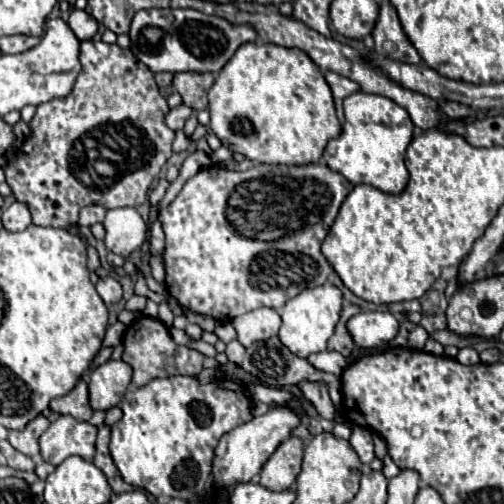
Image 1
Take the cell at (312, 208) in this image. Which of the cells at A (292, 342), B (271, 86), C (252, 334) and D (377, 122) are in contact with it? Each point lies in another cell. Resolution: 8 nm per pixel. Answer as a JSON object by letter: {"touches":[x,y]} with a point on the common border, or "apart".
{"A":{"touches":[301,291]},"B":{"touches":[287,164]},"C":{"touches":[255,308]},"D":{"touches":[338,172]}}

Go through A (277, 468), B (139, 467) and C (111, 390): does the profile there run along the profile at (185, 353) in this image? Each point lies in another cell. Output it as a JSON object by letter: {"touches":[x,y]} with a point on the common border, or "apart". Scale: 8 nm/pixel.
{"A":"apart","B":{"touches":[163,376]},"C":{"touches":[131,368]}}

